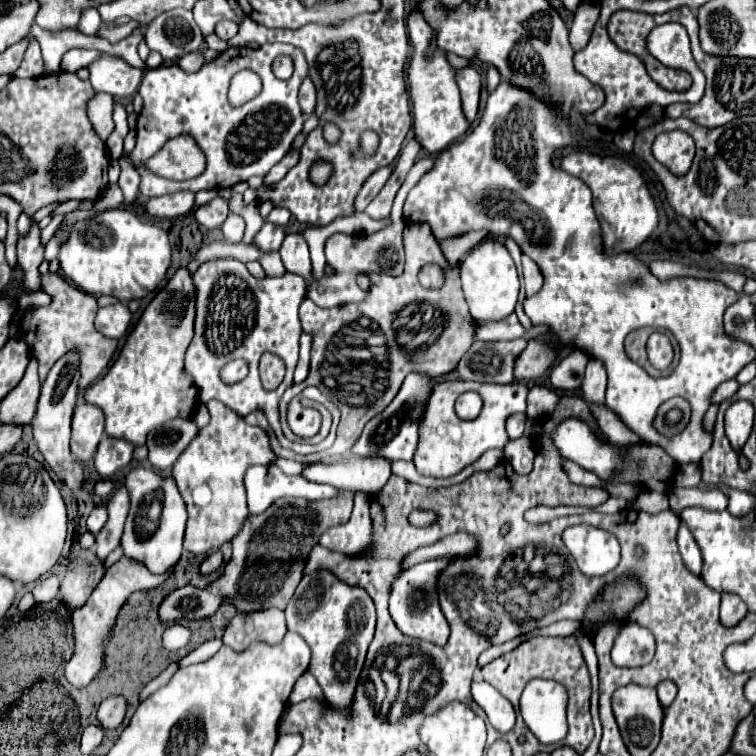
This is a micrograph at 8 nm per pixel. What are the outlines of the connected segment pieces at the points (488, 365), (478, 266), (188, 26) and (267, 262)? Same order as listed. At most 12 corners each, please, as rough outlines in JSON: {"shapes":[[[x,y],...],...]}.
{"shapes":[[[526,339],[476,341],[460,359],[462,379],[512,383]],[[484,241],[460,265],[472,319],[514,311],[520,283],[502,243]],[[172,9],[146,27],[146,45],[178,61],[202,45],[192,11]],[[278,253],[260,257],[266,275],[284,275]]]}

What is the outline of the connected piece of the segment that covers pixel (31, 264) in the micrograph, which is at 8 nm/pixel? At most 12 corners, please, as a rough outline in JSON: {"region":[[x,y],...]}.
{"region":[[40,229],[34,239],[18,239],[22,287],[40,289],[38,265],[44,259]]}

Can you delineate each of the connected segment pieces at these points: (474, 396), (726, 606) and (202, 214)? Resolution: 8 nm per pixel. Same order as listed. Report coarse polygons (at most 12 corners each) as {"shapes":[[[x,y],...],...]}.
{"shapes":[[[474,391],[456,399],[460,419],[476,419],[482,411],[482,399]],[[722,595],[720,621],[734,627],[748,613],[738,595]],[[220,197],[196,207],[194,217],[206,229],[218,229],[228,217]]]}

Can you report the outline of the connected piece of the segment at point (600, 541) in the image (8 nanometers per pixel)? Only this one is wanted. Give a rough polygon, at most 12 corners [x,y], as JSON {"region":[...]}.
{"region":[[572,525],[562,541],[588,577],[620,562],[618,539],[604,529]]}

